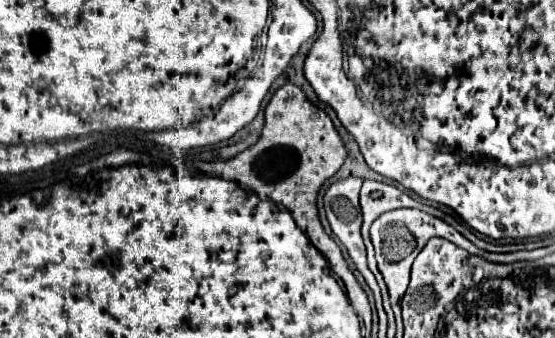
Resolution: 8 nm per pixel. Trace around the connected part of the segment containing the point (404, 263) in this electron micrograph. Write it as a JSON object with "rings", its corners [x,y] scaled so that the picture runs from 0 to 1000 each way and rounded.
{"rings":[[[712,618],[712,624],[694,624],[683,648],[672,654],[668,678],[668,713],[672,713],[672,731],[676,731],[676,766],[679,766],[679,790],[697,837],[697,855],[701,855],[701,879],[705,879],[705,902],[708,914],[719,908],[723,896],[723,879],[730,873],[730,855],[737,843],[737,802],[741,802],[741,778],[744,766],[755,754],[755,743],[766,731],[766,719],[777,707],[777,701],[798,701],[813,719],[820,719],[823,731],[845,743],[849,754],[863,754],[877,772],[892,772],[892,778],[921,778],[921,772],[935,772],[935,766],[950,766],[957,772],[957,743],[932,743],[932,749],[877,749],[877,743],[867,743],[863,731],[856,731],[849,713],[841,713],[827,683],[820,683],[813,666],[805,666],[802,654],[773,636],[773,630],[762,630],[755,618]]]}

